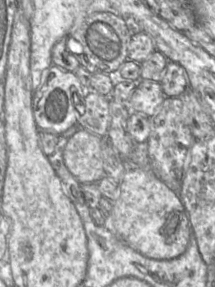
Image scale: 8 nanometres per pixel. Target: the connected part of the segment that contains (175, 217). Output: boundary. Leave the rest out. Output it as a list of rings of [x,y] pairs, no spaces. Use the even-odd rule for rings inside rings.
[[[128,167],[119,184],[120,196],[113,202],[105,227],[115,237],[145,257],[170,260],[182,255],[192,233],[188,214],[178,193],[174,193],[149,169]]]

